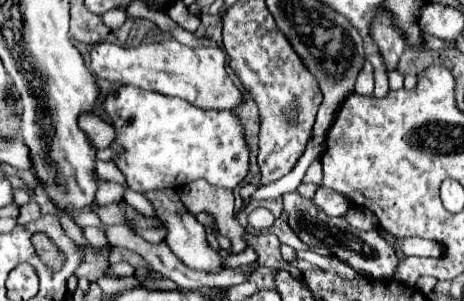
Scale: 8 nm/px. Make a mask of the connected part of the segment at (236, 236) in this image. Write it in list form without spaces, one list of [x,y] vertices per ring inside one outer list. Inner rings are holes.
[[[197,179],[179,189],[179,197],[191,213],[197,213],[199,209],[211,211],[215,215],[218,233],[231,240],[231,253],[238,254],[247,248],[245,237],[249,232],[239,225],[235,217],[235,199],[231,189],[223,189],[207,183],[205,179]]]

